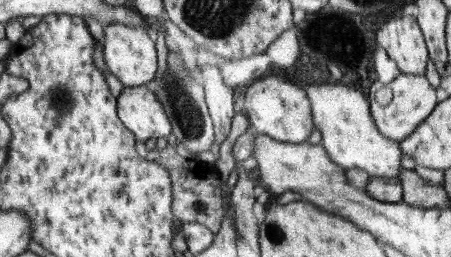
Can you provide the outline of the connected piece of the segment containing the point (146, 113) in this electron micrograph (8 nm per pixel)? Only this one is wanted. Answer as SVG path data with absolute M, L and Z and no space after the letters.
M151 86L124 87L117 98L117 102L118 118L134 132L139 141L146 142L147 139L153 139L153 137L156 139L168 137L172 133L171 122L163 106L157 101L157 97L151 93Z

